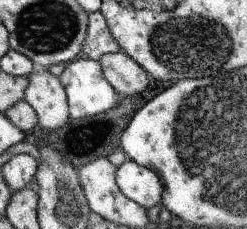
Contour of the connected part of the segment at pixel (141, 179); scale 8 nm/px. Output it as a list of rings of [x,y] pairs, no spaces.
[[[129,159],[118,168],[116,180],[125,196],[136,201],[145,210],[162,202],[165,184],[156,170]]]

